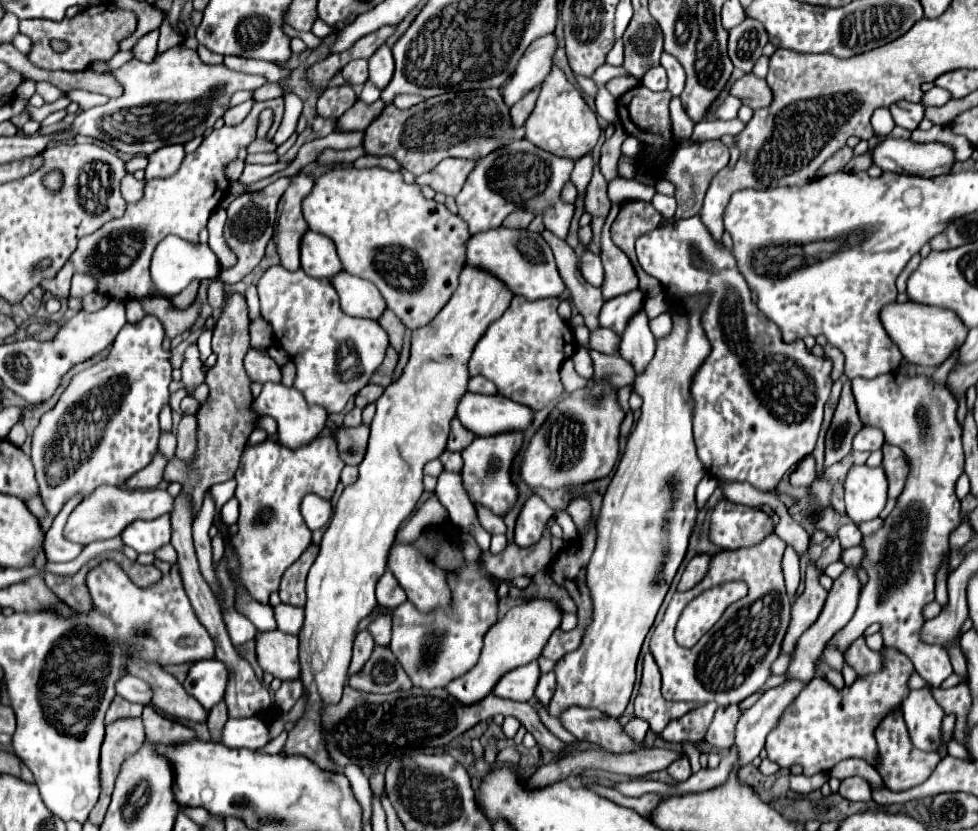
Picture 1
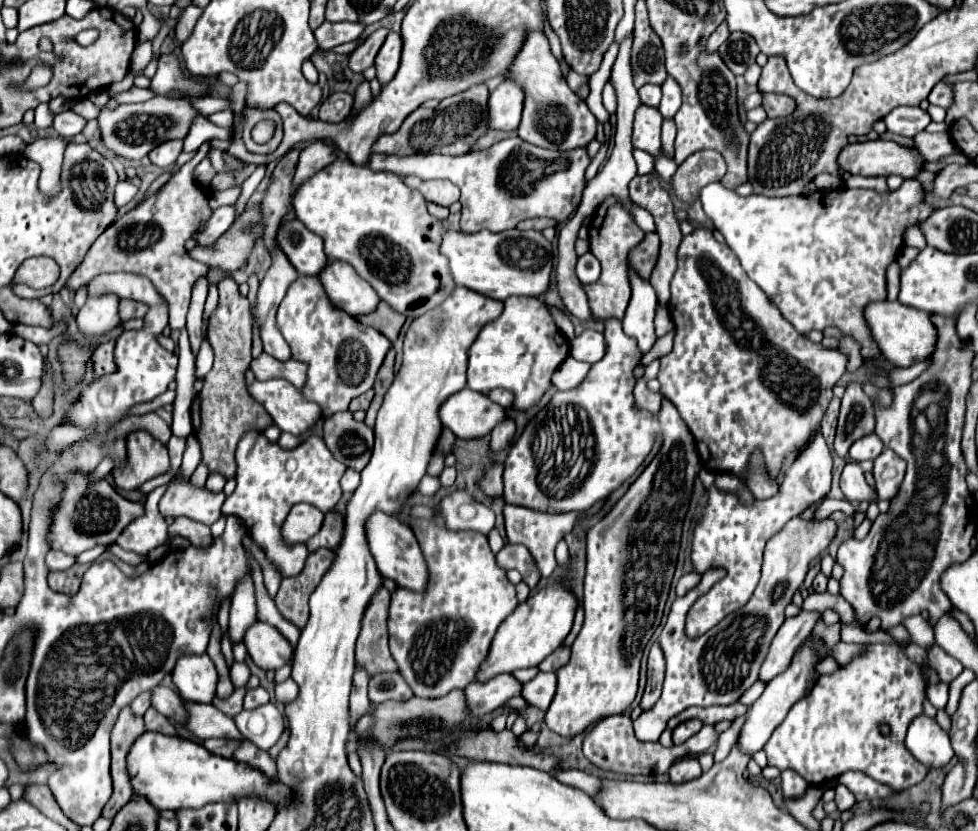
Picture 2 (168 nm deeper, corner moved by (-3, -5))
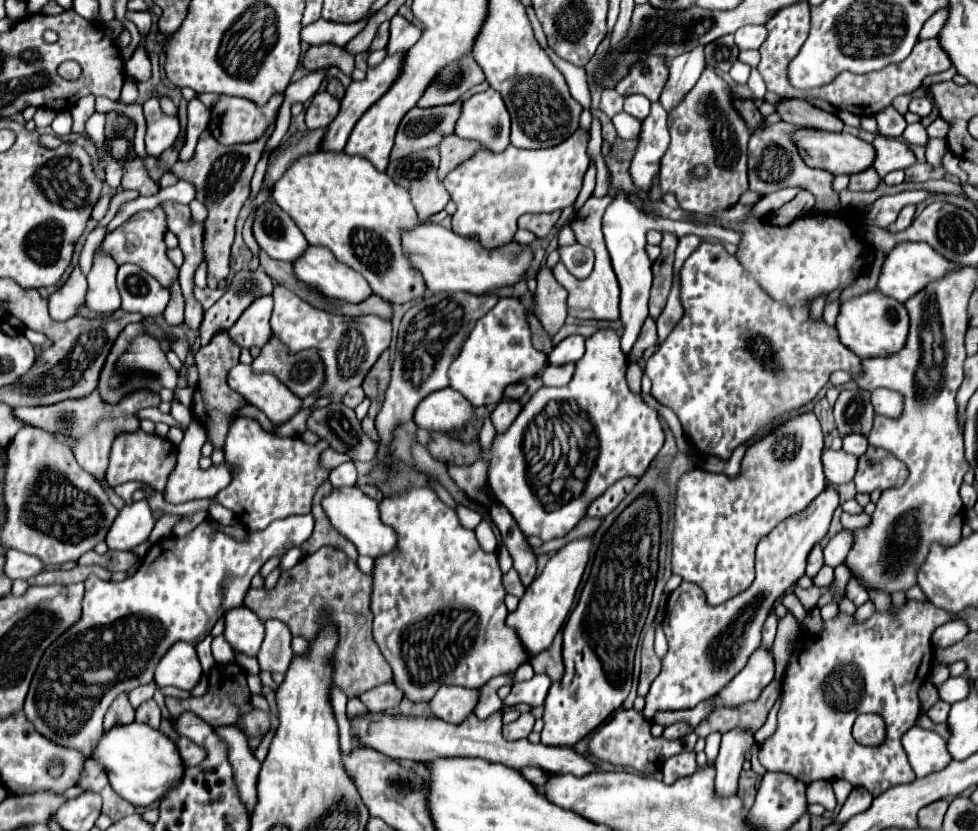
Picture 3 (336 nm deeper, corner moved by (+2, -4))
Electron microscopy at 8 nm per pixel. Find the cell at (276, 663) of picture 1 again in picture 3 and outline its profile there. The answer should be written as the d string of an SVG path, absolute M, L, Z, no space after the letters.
M239 606L225 612L223 636L235 652L257 656L257 648L261 648L261 640L265 638L265 626L255 612L245 606Z

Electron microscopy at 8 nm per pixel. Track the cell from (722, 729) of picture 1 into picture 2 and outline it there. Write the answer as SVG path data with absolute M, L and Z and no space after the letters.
M620 713L620 715L610 715L598 721L590 731L584 733L584 755L590 763L594 763L596 767L604 771L614 771L622 775L660 775L660 773L666 773L668 767L678 757L706 753L710 747L714 747L714 741L718 741L714 727L704 725L694 737L690 737L690 741L682 745L662 747L660 743L644 743L644 741L638 741L634 735L630 713Z

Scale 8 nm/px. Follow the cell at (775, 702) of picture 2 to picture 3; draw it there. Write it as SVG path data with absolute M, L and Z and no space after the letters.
M727 732L727 734L723 734L721 752L715 760L717 794L729 796L729 794L737 792L737 780L741 774L741 766L745 762L745 754L751 752L753 744L755 744L755 736L749 736L749 732Z

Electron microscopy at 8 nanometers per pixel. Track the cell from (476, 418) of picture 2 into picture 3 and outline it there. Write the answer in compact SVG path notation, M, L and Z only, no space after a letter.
M453 388L429 394L415 410L415 424L431 432L453 432L465 428L475 418L475 408Z

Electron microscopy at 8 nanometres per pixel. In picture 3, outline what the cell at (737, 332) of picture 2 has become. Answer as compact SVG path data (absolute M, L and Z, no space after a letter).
M701 242L697 246L697 250L685 260L685 264L679 270L679 284L681 284L681 304L685 308L685 314L683 314L681 322L673 328L673 332L669 334L669 338L661 344L661 348L647 360L645 374L653 382L651 396L655 400L659 400L661 404L669 406L677 414L677 418L679 418L679 422L681 422L681 426L683 426L683 430L685 430L685 434L689 438L689 444L697 450L695 454L701 460L707 460L707 458L729 460L731 454L733 454L733 450L737 446L747 444L747 442L751 442L755 438L761 438L761 434L763 436L769 434L773 430L775 422L779 424L783 416L787 416L789 412L793 412L793 410L809 404L817 396L817 392L829 382L829 378L831 378L833 372L845 370L853 378L859 378L861 372L863 372L863 366L861 366L863 360L855 352L849 352L849 348L845 348L841 344L835 328L829 328L825 322L817 322L817 324L809 322L809 308L787 308L787 306L781 306L779 302L775 302L773 298L769 298L769 294L765 290L761 290L761 286L757 284L757 280L747 270L743 270L741 264L737 262L737 258L731 256L719 242L717 244Z

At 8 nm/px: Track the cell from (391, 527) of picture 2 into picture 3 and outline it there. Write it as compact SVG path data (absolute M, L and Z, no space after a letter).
M349 486L347 488L335 488L331 492L331 496L323 498L321 504L323 504L323 510L327 512L331 524L355 544L355 548L357 548L357 552L361 556L379 558L379 556L395 552L395 548L397 548L397 534L393 532L393 528L389 528L387 524L381 522L379 502L369 498L367 494L363 494L357 486L353 486L353 488L349 488Z

